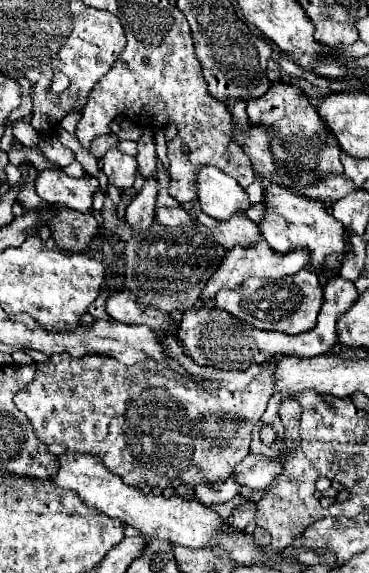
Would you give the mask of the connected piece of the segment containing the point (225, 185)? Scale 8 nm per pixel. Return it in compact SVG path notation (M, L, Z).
M204 167L198 173L198 201L206 215L226 221L234 213L246 213L252 205L248 193L216 167Z

